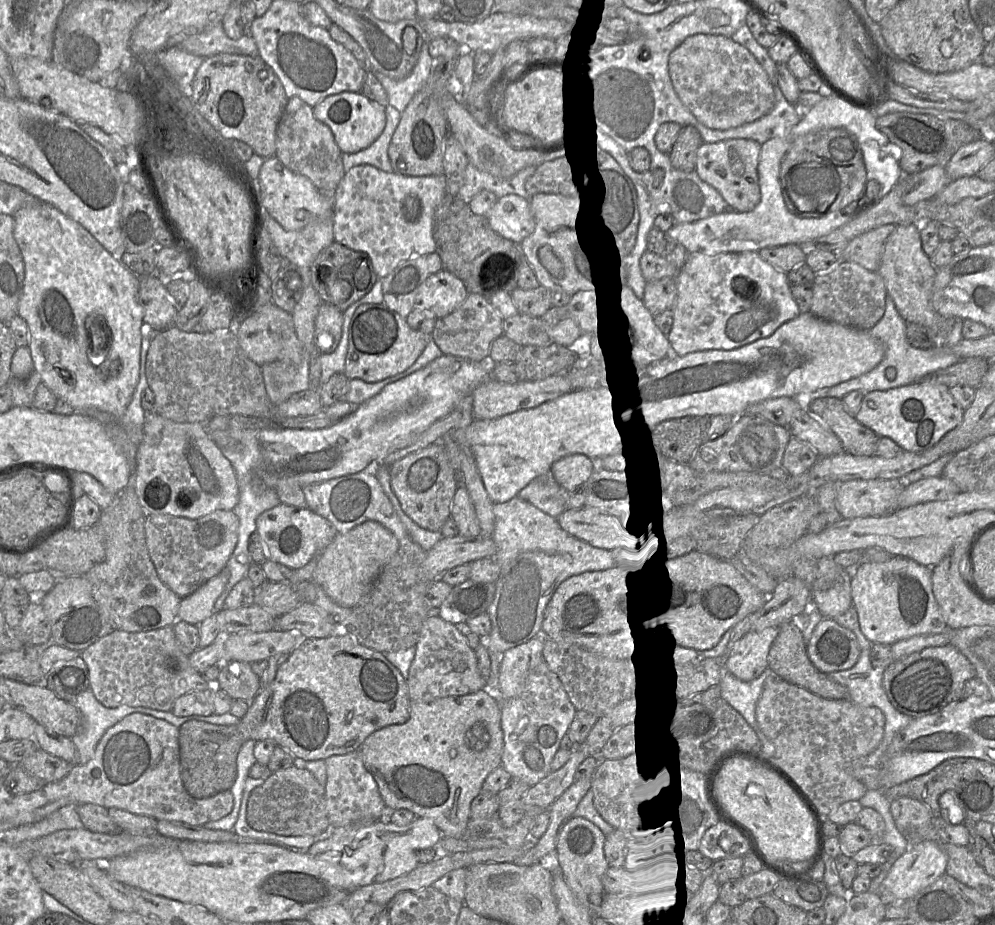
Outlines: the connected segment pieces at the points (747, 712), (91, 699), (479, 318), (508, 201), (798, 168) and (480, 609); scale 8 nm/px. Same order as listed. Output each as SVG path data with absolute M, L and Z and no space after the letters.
M767 669L757 679L745 682L725 670L719 683L721 698L740 713L755 731L758 731L756 705L763 690L764 680L769 674L770 670Z
M90 689L81 692L80 694L73 697L70 701L79 710L83 718L82 729L74 737L70 738L78 752L77 762L78 765L83 765L89 762L95 753L97 744L99 743L101 737L106 732L106 730L115 725L116 723L118 723L119 721L121 721L124 717L128 716L129 714L141 713L150 715L157 719L164 720L178 728L180 728L184 723L189 721L201 721L216 725L234 725L237 724L240 720L239 718L235 717L230 713L221 715L212 714L210 716L193 715L188 717L178 717L175 716L172 712L154 710L146 707L131 707L122 705L116 708L108 708L102 705L95 698L94 694Z
M469 293L456 310L437 319L431 337L443 354L480 362L488 359L491 343L503 334L502 322L487 298Z
M515 194L498 198L485 218L495 233L514 243L520 243L535 228L528 198Z
M843 127L820 128L794 139L781 161L779 178L785 205L799 218L818 218L841 210L858 199L867 184L866 167L858 139Z
M471 580L454 586L436 613L454 625L465 624L469 619L487 613L495 597L494 583L477 583Z

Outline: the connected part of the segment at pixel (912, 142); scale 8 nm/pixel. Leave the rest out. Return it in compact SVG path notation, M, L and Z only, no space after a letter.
M908 112L877 116L876 126L891 143L900 148L899 163L904 174L914 174L936 165L945 165L958 149L979 136L976 127L964 121Z

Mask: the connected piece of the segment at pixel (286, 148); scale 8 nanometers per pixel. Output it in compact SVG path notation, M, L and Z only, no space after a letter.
M298 97L290 98L276 130L277 158L290 170L310 179L320 191L335 193L346 173L342 154L331 129L314 116L313 107Z

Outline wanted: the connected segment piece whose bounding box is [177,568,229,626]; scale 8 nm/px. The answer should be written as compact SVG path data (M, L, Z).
M225 568L217 576L202 584L195 592L182 598L177 619L198 626L214 614L217 599L226 589L229 572Z

